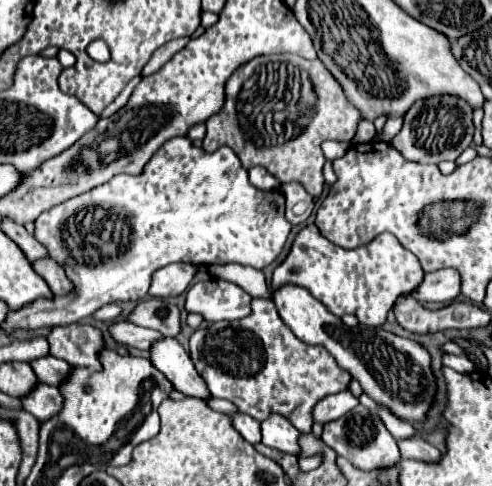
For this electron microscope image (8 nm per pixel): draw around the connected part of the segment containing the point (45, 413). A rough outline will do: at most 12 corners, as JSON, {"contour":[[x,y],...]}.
{"contour":[[37,383],[21,397],[25,411],[45,421],[61,409],[57,387]]}

